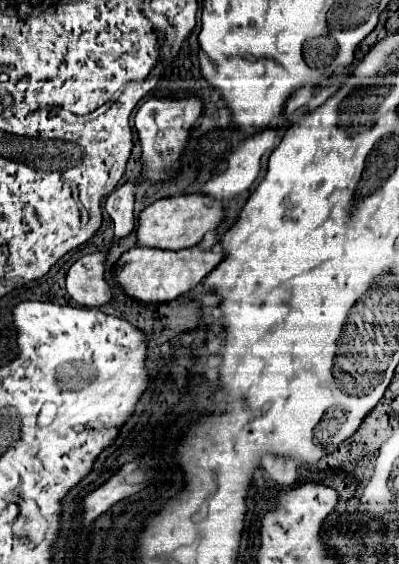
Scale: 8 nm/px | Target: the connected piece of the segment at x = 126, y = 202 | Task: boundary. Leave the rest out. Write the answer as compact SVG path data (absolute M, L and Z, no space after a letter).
M123 182L111 198L107 198L105 208L115 224L115 238L113 242L121 242L125 236L129 236L135 228L135 216L133 216L133 196L135 196L135 184Z

